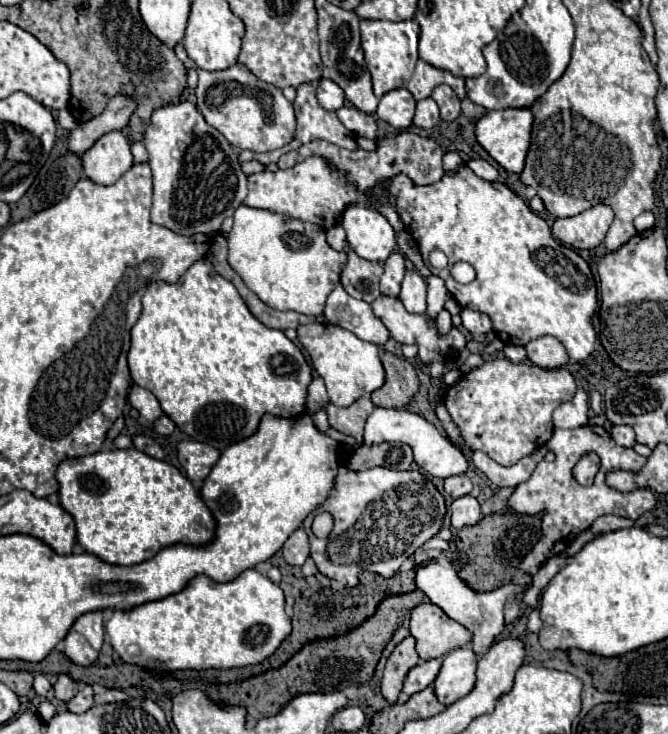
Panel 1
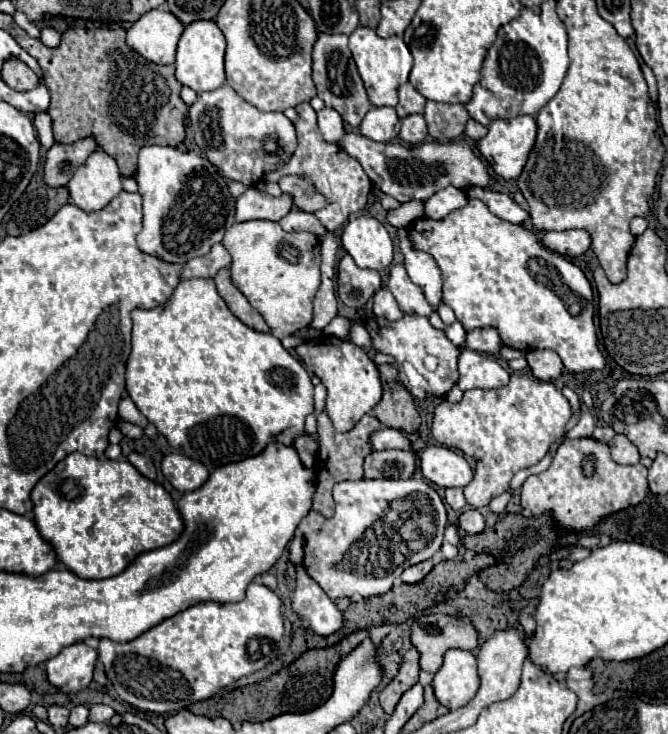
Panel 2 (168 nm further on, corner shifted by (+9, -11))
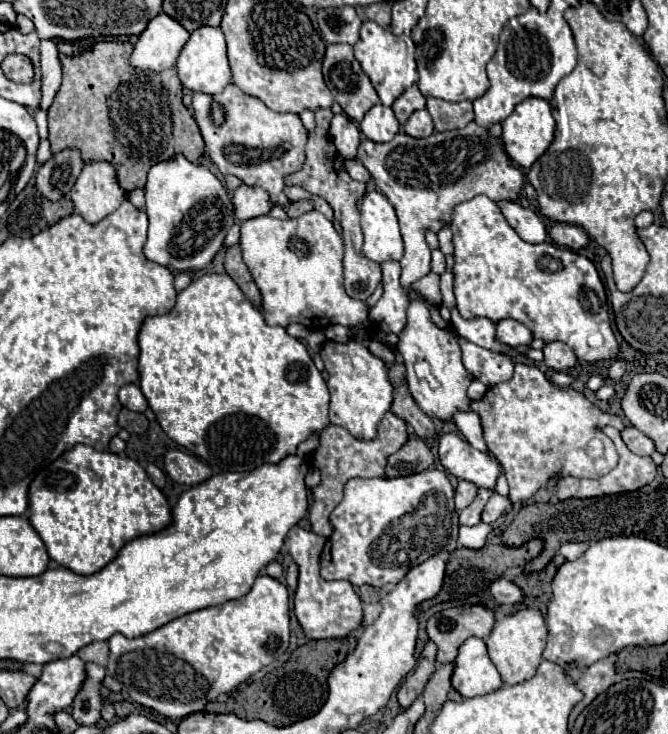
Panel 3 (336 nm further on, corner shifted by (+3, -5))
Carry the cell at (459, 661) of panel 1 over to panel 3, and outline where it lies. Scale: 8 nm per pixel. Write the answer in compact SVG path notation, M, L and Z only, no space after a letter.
M469 637L455 659L455 673L451 677L453 687L463 697L487 695L503 685L503 679L489 659L487 645L483 639Z

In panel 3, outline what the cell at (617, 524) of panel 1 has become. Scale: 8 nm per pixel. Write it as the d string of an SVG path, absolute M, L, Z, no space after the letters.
M567 543L559 549L559 555L563 555L567 561L575 561L587 551L587 547L589 547L587 543Z

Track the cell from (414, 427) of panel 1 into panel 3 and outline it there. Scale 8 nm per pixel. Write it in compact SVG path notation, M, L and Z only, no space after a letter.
M455 433L441 437L439 461L451 475L485 489L495 489L495 483L503 471L495 457L473 449L467 439Z

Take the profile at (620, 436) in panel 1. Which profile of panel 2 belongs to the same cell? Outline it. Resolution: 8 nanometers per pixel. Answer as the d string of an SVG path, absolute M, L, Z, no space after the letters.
M615 435L611 441L609 441L609 449L611 449L611 455L617 463L621 465L633 465L633 463L639 463L639 451L637 447L625 437L625 435Z

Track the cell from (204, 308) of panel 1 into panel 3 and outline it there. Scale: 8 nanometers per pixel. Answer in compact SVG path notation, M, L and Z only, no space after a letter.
M205 273L201 275L197 281L193 281L187 289L183 289L177 295L177 303L175 309L167 315L159 315L159 317L147 317L141 333L139 333L139 347L141 347L141 357L139 357L139 385L141 391L149 403L149 407L155 411L157 421L161 425L161 429L181 447L185 447L187 451L191 451L193 455L201 457L207 465L211 465L213 473L231 473L231 471L253 471L259 465L265 463L279 463L281 459L285 459L287 455L295 455L295 449L299 443L303 443L305 439L309 439L311 435L319 435L327 425L327 407L329 407L329 391L327 385L319 373L319 369L315 367L313 359L309 357L307 347L291 337L283 327L271 327L265 323L261 311L243 295L243 291L237 287L237 283L227 275L219 275L219 273Z

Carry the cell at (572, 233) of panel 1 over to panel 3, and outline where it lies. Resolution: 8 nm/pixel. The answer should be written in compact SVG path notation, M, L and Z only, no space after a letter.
M555 223L549 229L549 237L555 245L567 247L567 249L573 249L573 251L585 247L587 241L589 241L585 229L577 227L577 225L571 225L571 223Z

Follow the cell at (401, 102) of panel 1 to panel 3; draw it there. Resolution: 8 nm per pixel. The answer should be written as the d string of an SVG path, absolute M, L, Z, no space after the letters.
M377 103L375 107L371 107L365 113L359 127L361 127L363 135L369 141L375 141L375 143L387 143L399 131L399 123L397 123L397 119L393 115L393 109L385 107L381 103Z

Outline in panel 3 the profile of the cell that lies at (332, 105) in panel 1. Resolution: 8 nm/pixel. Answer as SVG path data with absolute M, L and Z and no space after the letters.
M335 115L331 121L331 141L337 147L339 155L343 159L355 159L357 155L357 147L361 143L361 133L357 129L357 125L347 119L345 115Z

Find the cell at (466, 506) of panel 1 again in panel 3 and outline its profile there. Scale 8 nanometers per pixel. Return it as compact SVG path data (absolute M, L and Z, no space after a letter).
M493 493L491 499L489 499L487 505L485 505L483 523L495 523L501 515L511 513L511 511L513 511L513 503L509 501L509 497L503 497L503 495L499 495L499 493Z

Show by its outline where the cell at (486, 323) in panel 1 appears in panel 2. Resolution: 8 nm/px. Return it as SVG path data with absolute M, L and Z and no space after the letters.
M481 327L481 329L473 329L467 331L467 339L465 339L465 347L479 351L479 353L491 353L495 355L501 349L501 339L499 333L493 327Z

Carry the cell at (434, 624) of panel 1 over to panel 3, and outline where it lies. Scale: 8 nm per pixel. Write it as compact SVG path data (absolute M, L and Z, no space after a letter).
M473 605L467 609L451 607L435 613L427 621L427 635L439 647L437 661L453 663L459 647L469 637L485 639L493 629L493 611L483 605Z

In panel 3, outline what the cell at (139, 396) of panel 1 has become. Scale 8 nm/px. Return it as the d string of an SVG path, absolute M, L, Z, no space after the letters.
M135 383L123 385L123 387L119 389L119 401L121 401L123 407L127 407L127 409L131 409L131 411L143 413L143 411L147 409L147 399L143 397L139 385L135 385Z

